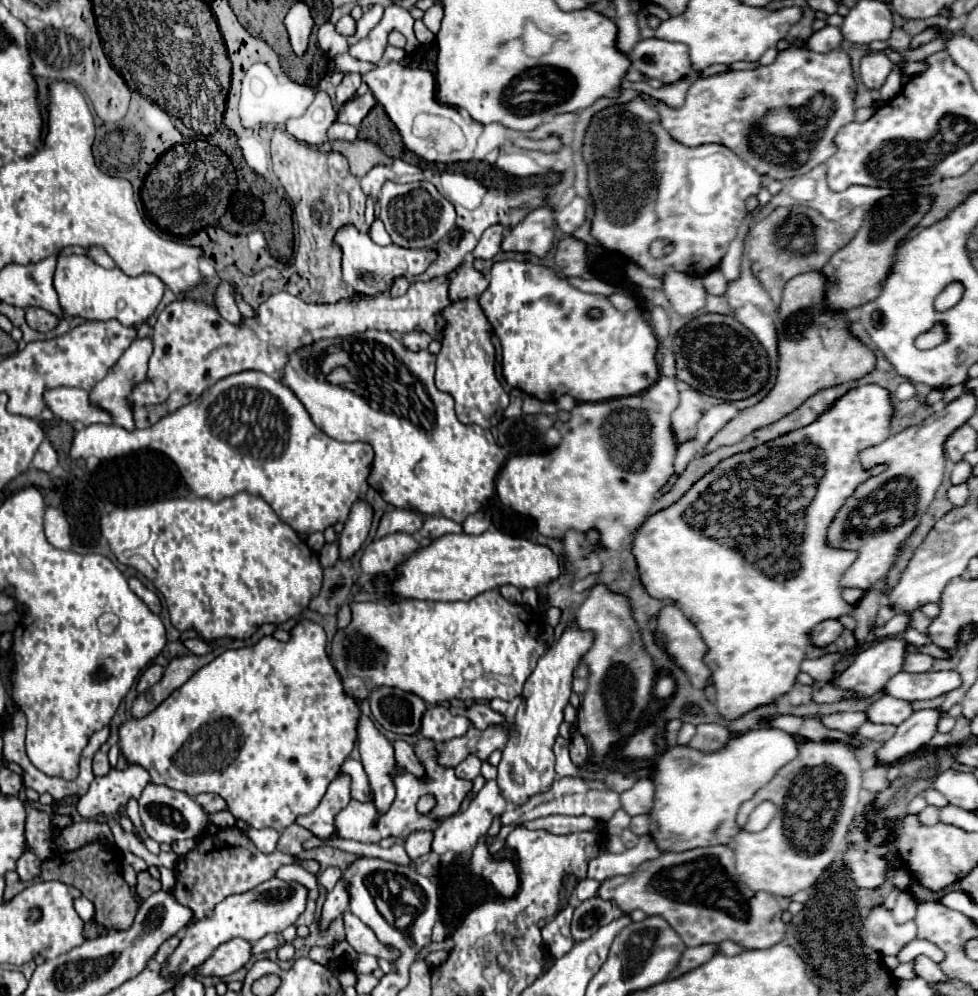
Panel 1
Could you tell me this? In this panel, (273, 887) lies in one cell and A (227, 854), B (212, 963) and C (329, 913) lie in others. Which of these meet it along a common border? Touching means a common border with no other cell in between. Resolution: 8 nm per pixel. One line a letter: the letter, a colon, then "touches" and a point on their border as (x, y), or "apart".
A: touches (229, 895)
B: touches (217, 947)
C: apart

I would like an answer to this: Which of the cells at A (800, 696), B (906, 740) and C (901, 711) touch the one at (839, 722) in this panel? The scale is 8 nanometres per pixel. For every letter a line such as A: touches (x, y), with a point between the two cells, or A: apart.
A: apart
B: apart
C: touches (866, 713)

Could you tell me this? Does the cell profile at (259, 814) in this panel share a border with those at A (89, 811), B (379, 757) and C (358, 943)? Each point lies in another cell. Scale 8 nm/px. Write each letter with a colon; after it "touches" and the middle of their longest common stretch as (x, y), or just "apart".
A: touches (143, 768)
B: touches (357, 727)
C: apart

